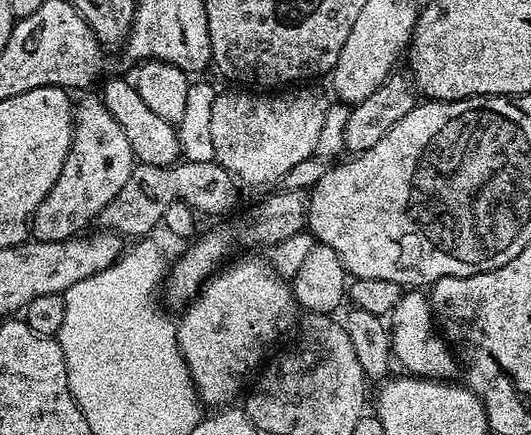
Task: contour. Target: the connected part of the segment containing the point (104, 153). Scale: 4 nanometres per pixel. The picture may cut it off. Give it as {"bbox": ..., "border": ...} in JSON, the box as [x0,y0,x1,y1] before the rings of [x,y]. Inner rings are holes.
{"bbox":[31,94,135,241],"border":[[[96,94],[89,95],[82,103],[76,104],[73,112],[73,140],[71,149],[67,153],[67,161],[63,161],[63,169],[59,169],[59,181],[51,185],[51,193],[39,201],[39,209],[35,209],[31,220],[31,235],[36,241],[63,241],[74,238],[86,230],[89,222],[96,220],[103,213],[119,189],[127,182],[127,177],[131,176],[135,160],[131,153],[131,145],[127,141],[123,129],[119,126],[119,121],[107,113],[107,105]]]}

